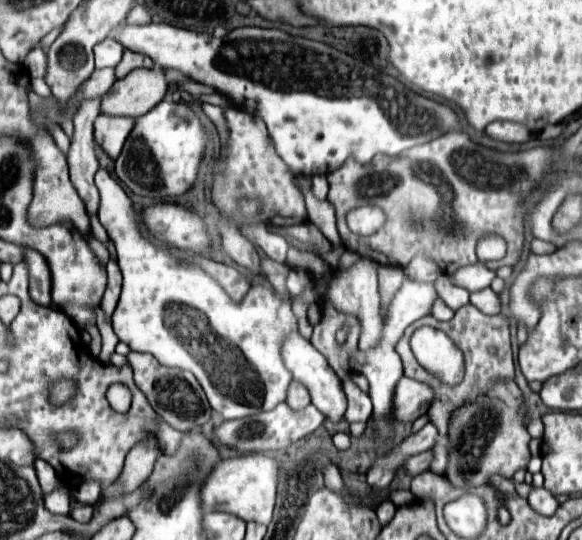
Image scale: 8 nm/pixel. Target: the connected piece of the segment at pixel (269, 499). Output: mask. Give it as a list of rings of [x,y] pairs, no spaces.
[[[260,452],[222,460],[222,464],[214,468],[214,476],[206,480],[206,488],[202,488],[204,512],[220,510],[220,512],[234,514],[246,522],[258,520],[260,524],[270,524],[274,506],[276,506],[278,476],[280,476],[280,462]]]

